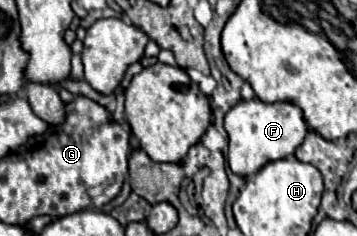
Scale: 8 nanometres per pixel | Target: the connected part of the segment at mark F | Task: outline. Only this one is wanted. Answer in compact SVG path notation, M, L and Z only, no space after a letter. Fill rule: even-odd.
M258 98L240 100L236 106L232 106L224 118L224 128L230 138L228 166L234 174L240 176L256 174L264 164L294 154L294 150L304 142L304 136L308 134L308 126L298 106L292 102L266 104Z

